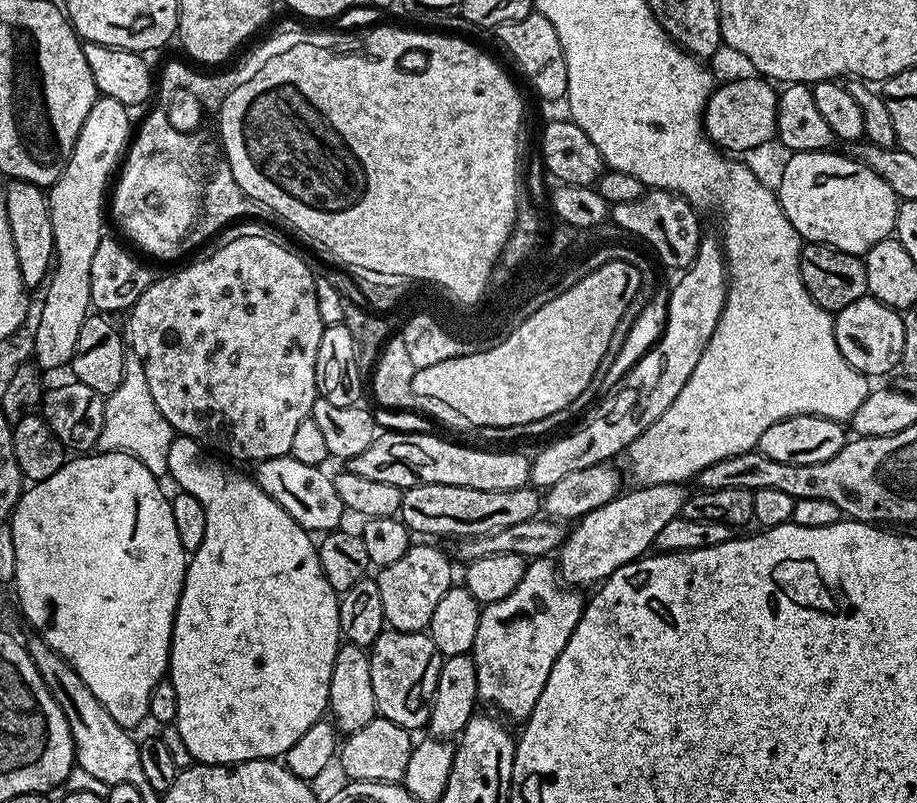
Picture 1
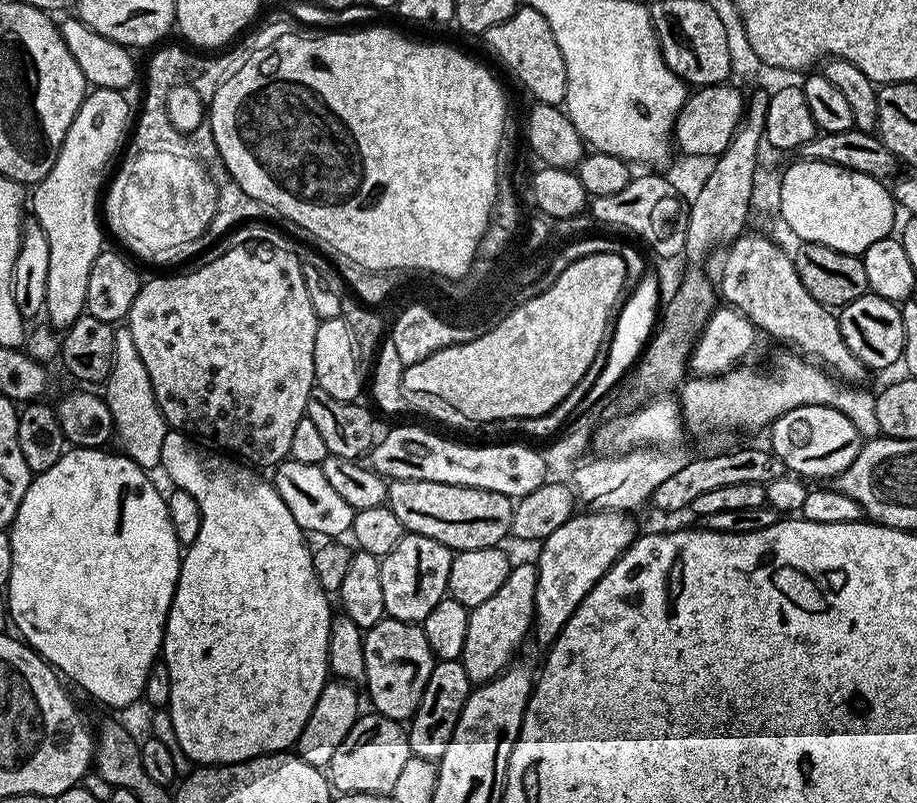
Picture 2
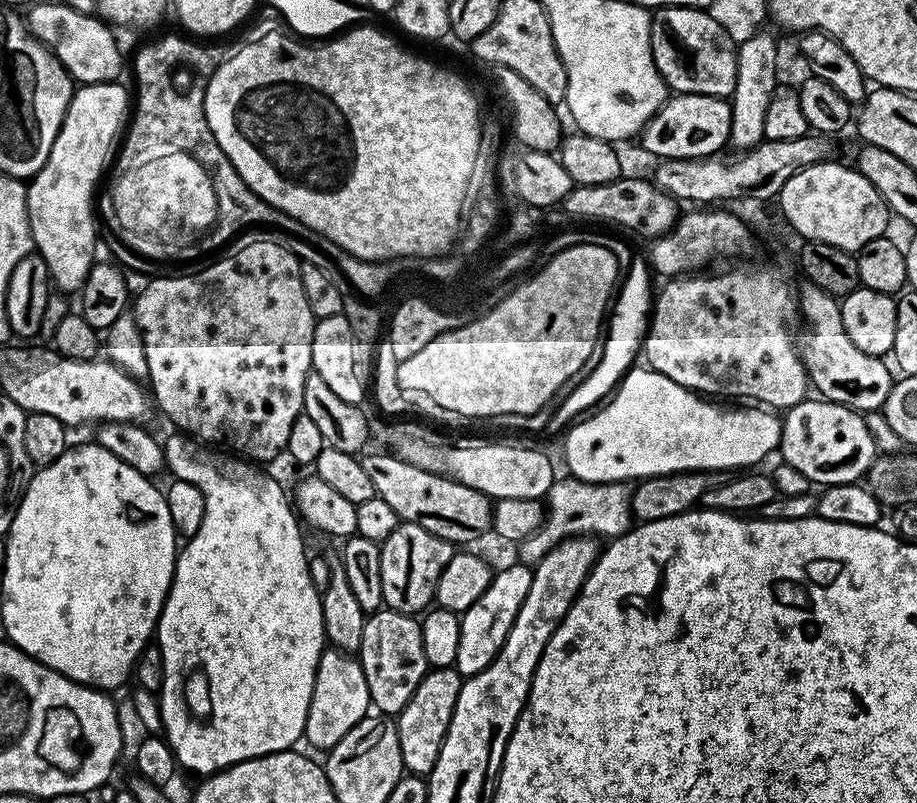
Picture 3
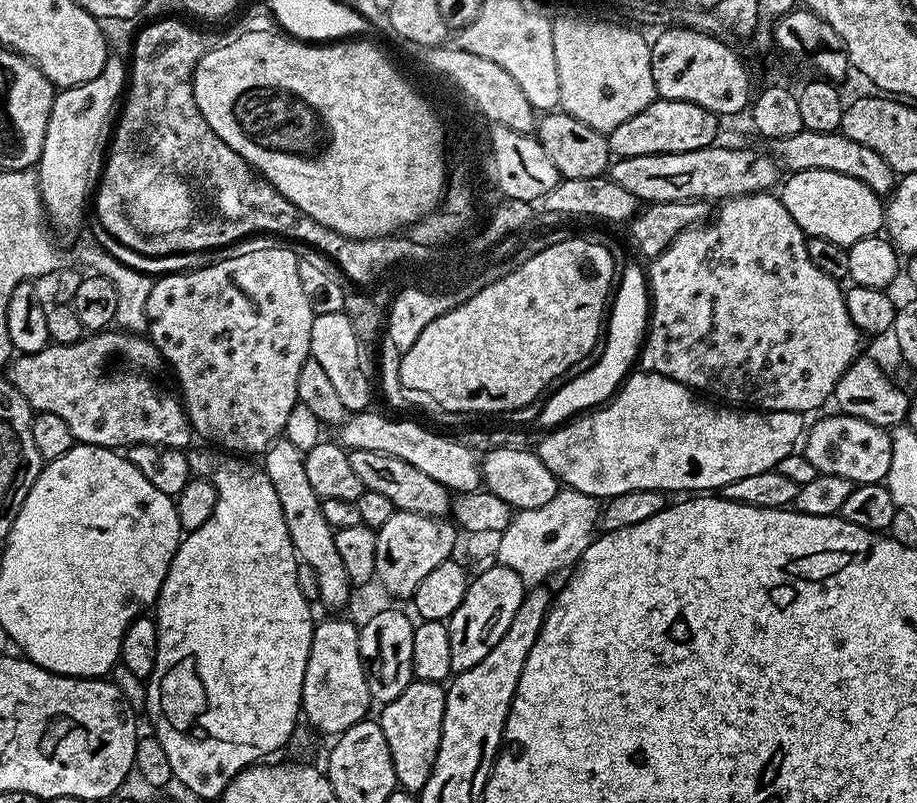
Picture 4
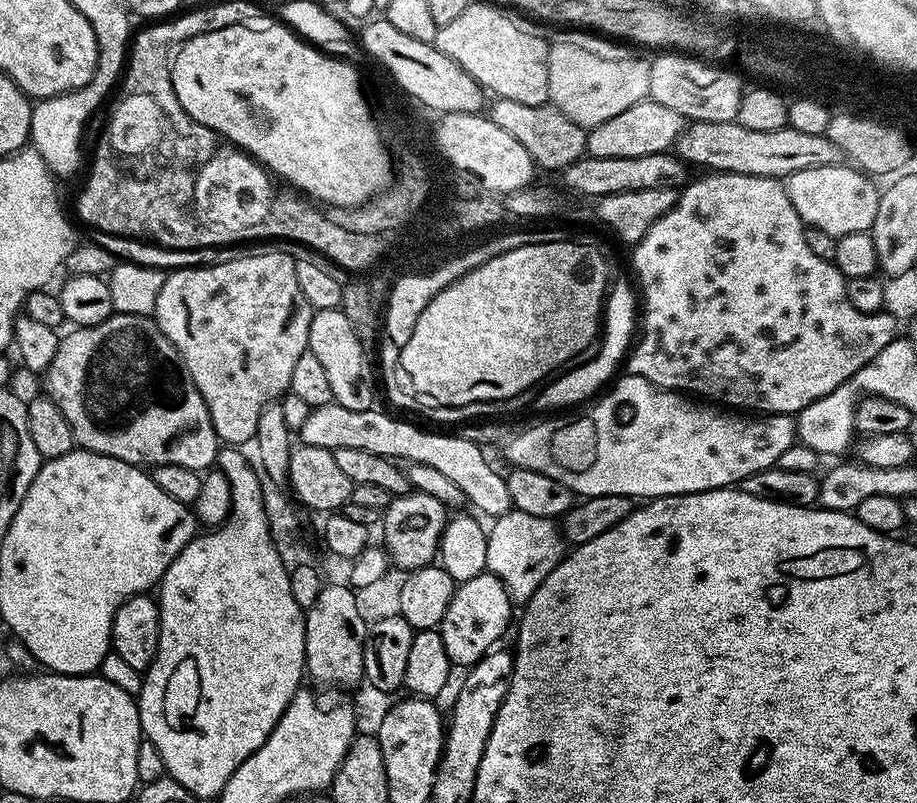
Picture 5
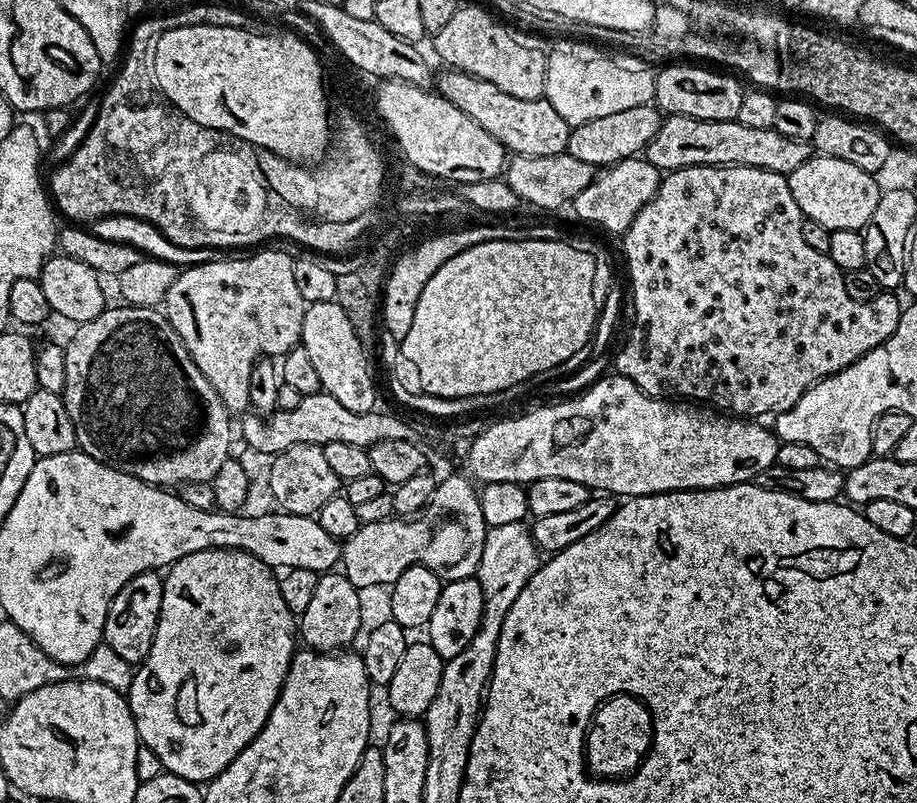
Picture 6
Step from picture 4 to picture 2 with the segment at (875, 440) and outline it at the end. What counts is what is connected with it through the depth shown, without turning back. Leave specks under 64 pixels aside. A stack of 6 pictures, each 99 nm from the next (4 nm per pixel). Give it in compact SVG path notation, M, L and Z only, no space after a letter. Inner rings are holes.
M798 406L779 416L770 425L771 432L770 450L784 463L789 473L801 478L836 477L846 470L846 466L850 466L850 462L854 462L862 443L858 426L854 426L854 422L850 422L842 410L834 410L830 406Z

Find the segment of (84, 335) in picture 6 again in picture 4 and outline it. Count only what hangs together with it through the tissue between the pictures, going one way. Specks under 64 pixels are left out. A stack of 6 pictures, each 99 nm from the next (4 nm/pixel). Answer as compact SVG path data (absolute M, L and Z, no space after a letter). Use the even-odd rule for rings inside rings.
M101 330L85 335L84 339L73 344L49 343L48 347L38 350L34 354L17 355L7 369L6 379L18 389L22 394L22 398L26 398L28 405L36 412L58 414L58 418L63 418L66 426L70 426L70 434L72 435L73 441L81 444L93 444L99 448L110 448L113 450L127 450L134 444L160 444L163 448L187 449L193 443L191 440L194 440L192 425L188 423L188 415L184 412L184 405L179 395L173 389L172 392L168 389L168 384L164 381L164 372L166 376L165 362L147 335L136 335L132 332L121 330Z

